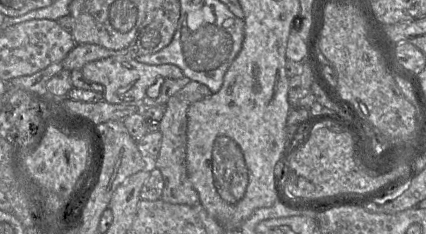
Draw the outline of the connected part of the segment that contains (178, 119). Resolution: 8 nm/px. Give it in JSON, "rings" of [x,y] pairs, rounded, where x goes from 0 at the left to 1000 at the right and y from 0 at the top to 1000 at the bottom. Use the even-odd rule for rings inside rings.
{"rings":[[[446,346],[427,380],[397,419],[387,449],[387,483],[376,517],[380,568],[378,632],[364,709],[378,731],[385,765],[385,812],[376,850],[404,872],[458,880],[469,868],[467,829],[455,803],[439,735],[439,470],[448,444],[469,432],[500,397],[479,359]]]}

